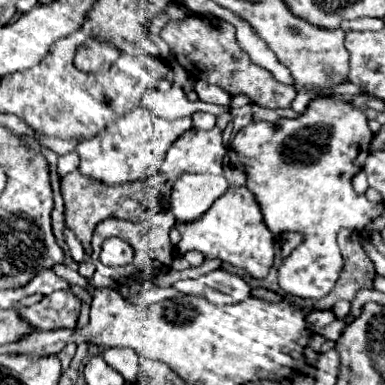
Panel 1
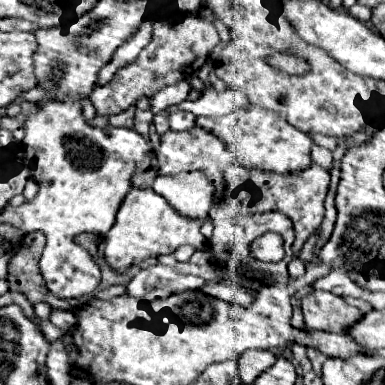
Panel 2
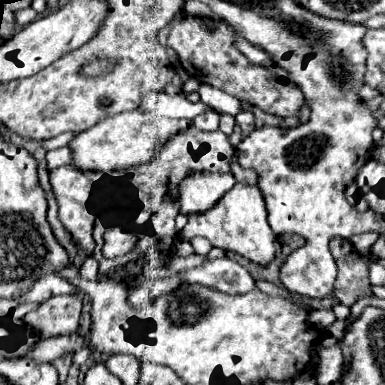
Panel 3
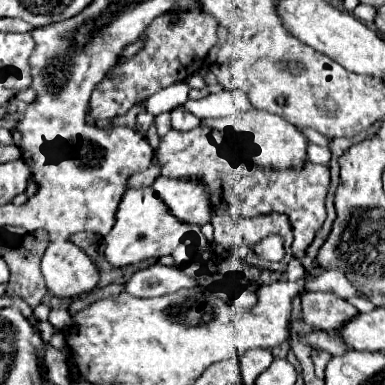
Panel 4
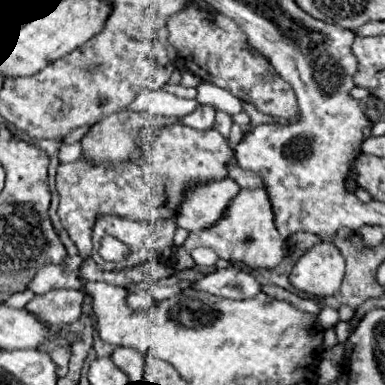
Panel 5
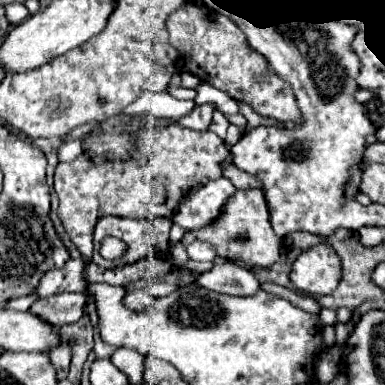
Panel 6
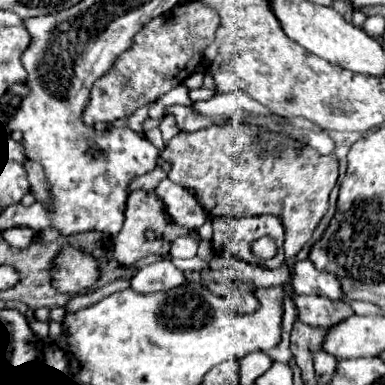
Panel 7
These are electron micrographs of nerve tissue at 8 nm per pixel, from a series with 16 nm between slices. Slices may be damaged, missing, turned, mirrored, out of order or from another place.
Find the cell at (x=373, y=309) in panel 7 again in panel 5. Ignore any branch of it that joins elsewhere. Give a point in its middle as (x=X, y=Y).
(x=18, y=301)

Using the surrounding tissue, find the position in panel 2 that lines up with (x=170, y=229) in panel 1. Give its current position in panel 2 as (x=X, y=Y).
(x=212, y=221)

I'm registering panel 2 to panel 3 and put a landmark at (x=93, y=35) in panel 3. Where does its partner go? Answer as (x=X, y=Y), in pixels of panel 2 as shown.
(x=294, y=33)

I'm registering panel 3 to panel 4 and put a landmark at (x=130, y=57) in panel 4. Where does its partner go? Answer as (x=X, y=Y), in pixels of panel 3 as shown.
(x=256, y=61)

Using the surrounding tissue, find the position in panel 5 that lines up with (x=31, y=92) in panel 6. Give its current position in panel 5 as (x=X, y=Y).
(x=33, y=95)

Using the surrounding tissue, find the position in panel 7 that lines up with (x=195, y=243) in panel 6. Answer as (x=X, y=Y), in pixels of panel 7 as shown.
(x=189, y=240)

